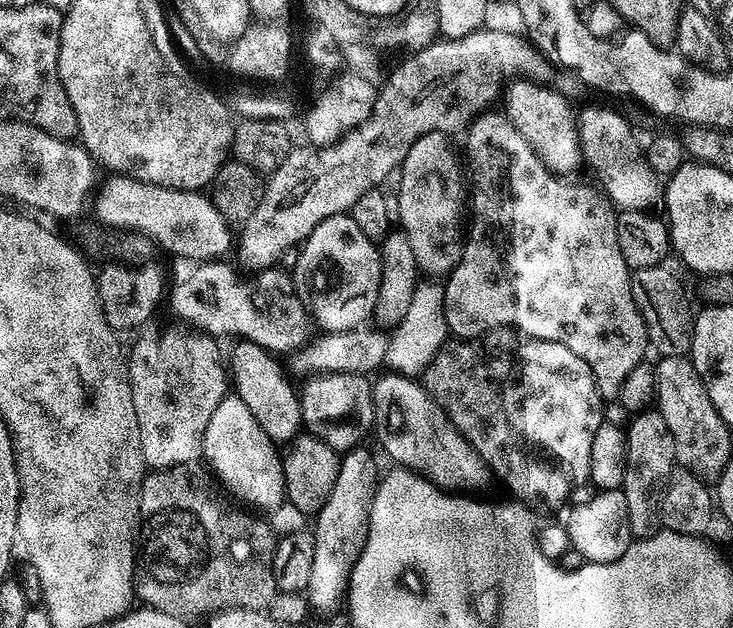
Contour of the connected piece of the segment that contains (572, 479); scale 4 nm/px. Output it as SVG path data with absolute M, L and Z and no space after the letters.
M492 330L483 337L482 342L445 343L444 347L436 353L434 359L428 363L427 368L423 369L422 383L425 390L435 395L437 401L444 402L448 396L446 411L450 422L464 435L466 442L470 442L470 446L474 446L474 450L478 450L480 457L497 477L520 476L521 497L519 496L519 499L525 505L536 506L536 503L540 503L545 504L548 508L562 507L561 509L563 509L569 503L568 495L571 494L572 488L578 487L579 484L587 485L589 483L590 446L594 443L594 434L598 431L598 426L602 426L606 422L606 402L600 397L600 391L594 382L594 374L590 370L590 366L586 366L586 362L582 358L578 358L578 354L574 354L574 350L562 346L556 340L534 340L531 338L523 340L512 330Z

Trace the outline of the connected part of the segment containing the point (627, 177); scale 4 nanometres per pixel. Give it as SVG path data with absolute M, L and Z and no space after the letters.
M588 108L578 116L581 152L583 163L596 171L599 187L605 196L612 201L613 205L620 210L631 210L642 212L655 209L655 204L659 205L662 200L662 180L659 180L657 169L651 168L648 164L648 157L642 144L636 141L634 133L628 129L628 120L624 116L619 116L616 112L611 112L608 108Z

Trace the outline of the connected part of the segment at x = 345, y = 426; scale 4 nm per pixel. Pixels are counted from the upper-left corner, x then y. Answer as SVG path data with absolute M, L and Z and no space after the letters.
M329 372L316 374L299 393L303 427L326 446L338 453L357 447L364 435L369 435L372 422L372 385L367 375L358 372Z

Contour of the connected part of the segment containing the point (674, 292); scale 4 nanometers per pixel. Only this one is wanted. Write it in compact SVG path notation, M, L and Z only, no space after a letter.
M646 266L632 272L632 293L634 302L646 322L648 343L653 349L657 348L660 356L688 356L692 350L692 326L694 323L694 307L688 301L680 280L668 269L668 266Z

